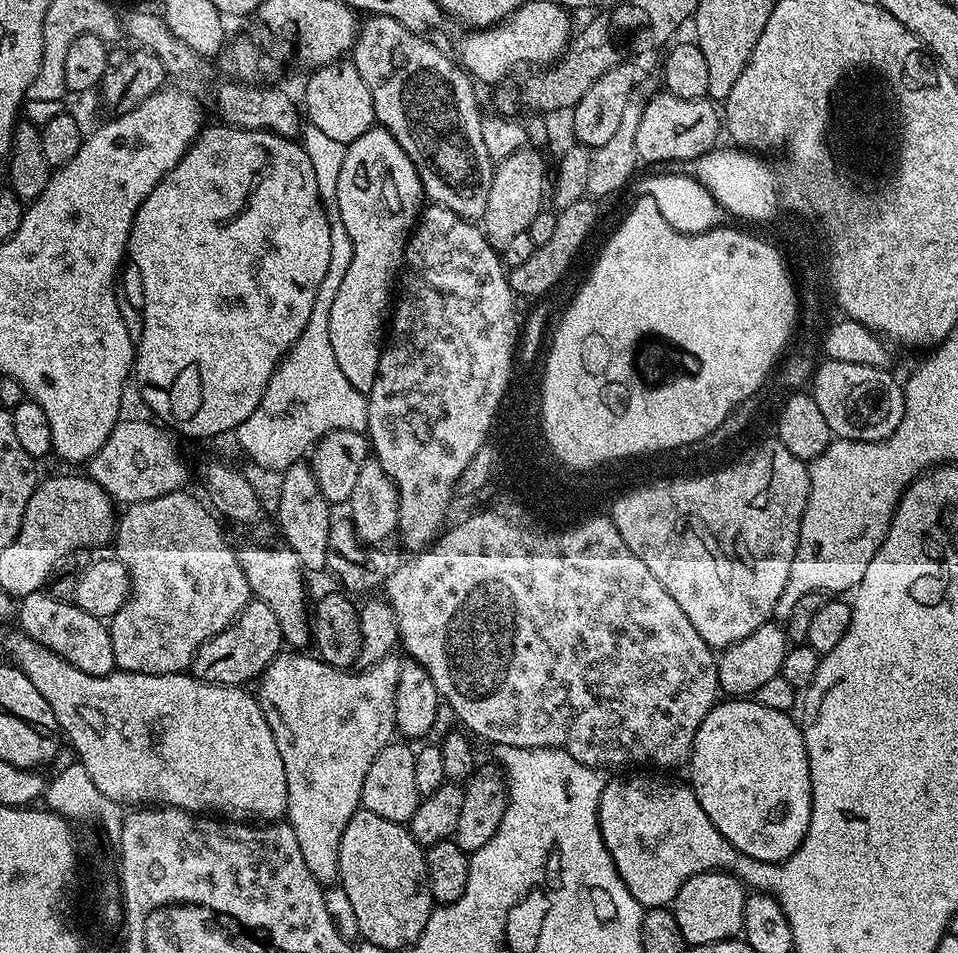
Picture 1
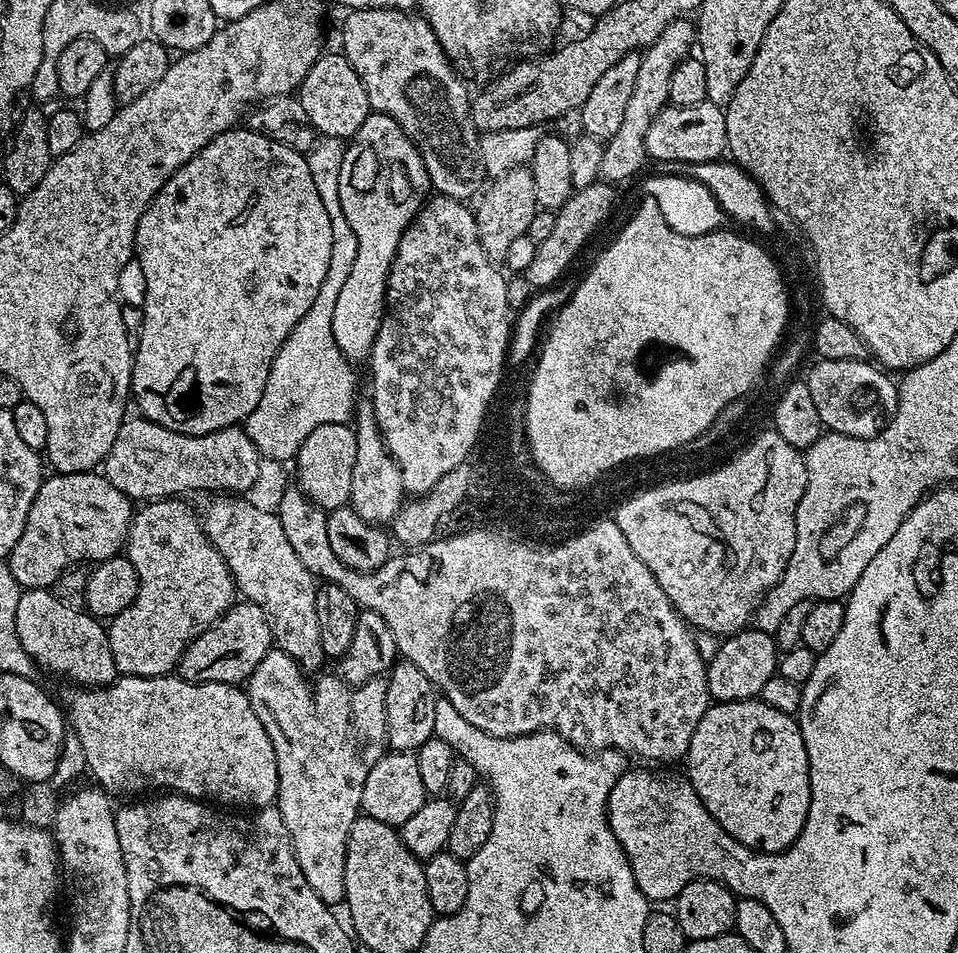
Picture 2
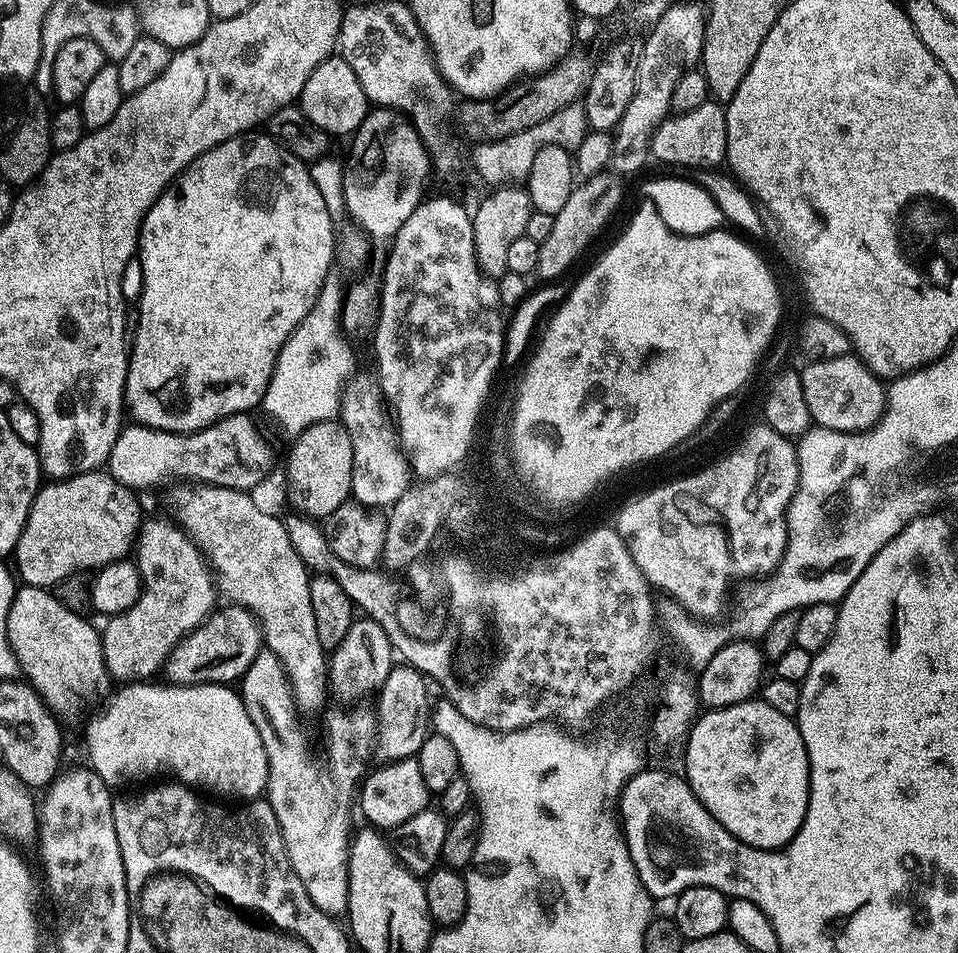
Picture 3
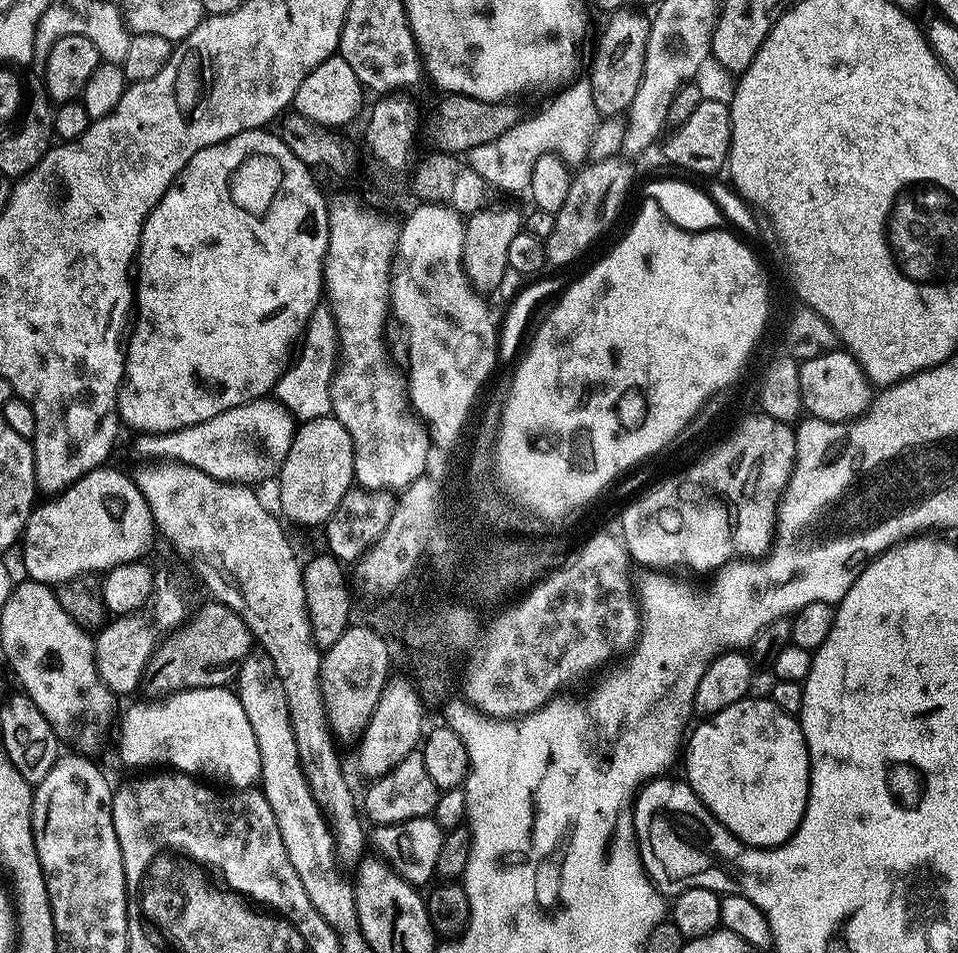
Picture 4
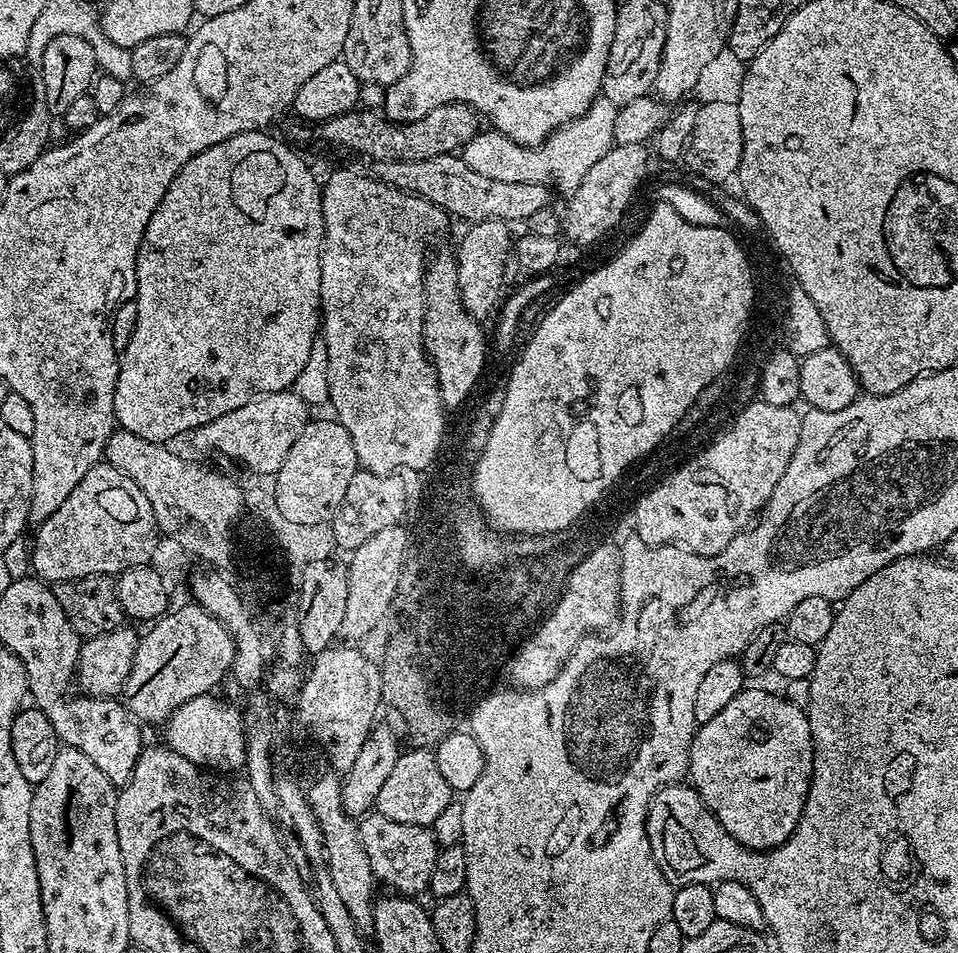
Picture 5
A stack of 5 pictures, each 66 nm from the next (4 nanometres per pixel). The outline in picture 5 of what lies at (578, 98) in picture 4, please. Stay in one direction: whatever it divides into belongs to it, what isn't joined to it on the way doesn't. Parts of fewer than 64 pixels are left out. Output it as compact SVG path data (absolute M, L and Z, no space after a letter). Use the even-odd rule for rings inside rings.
M599 95L596 97L594 103L590 105L590 107L585 110L585 112L578 117L577 120L572 120L568 124L564 125L563 128L559 128L557 132L553 132L551 136L548 137L547 140L544 141L543 144L535 147L535 148L525 148L523 144L515 144L510 138L506 138L501 135L500 132L495 130L487 130L488 132L484 132L484 130L477 131L477 134L474 138L470 138L466 143L462 146L462 157L466 162L467 166L470 169L474 170L477 174L482 174L485 178L494 179L499 182L526 182L526 183L534 183L538 180L538 178L546 178L544 176L549 176L550 179L556 183L556 188L561 192L564 198L570 197L574 194L574 190L578 190L578 186L582 184L582 178L586 178L586 174L592 167L594 167L594 162L598 162L598 158L602 158L602 154L606 154L610 151L610 149L614 146L614 141L612 139L612 135L614 134L614 118L616 117L616 113L618 111L617 105L611 104L610 101L607 100L604 95Z

